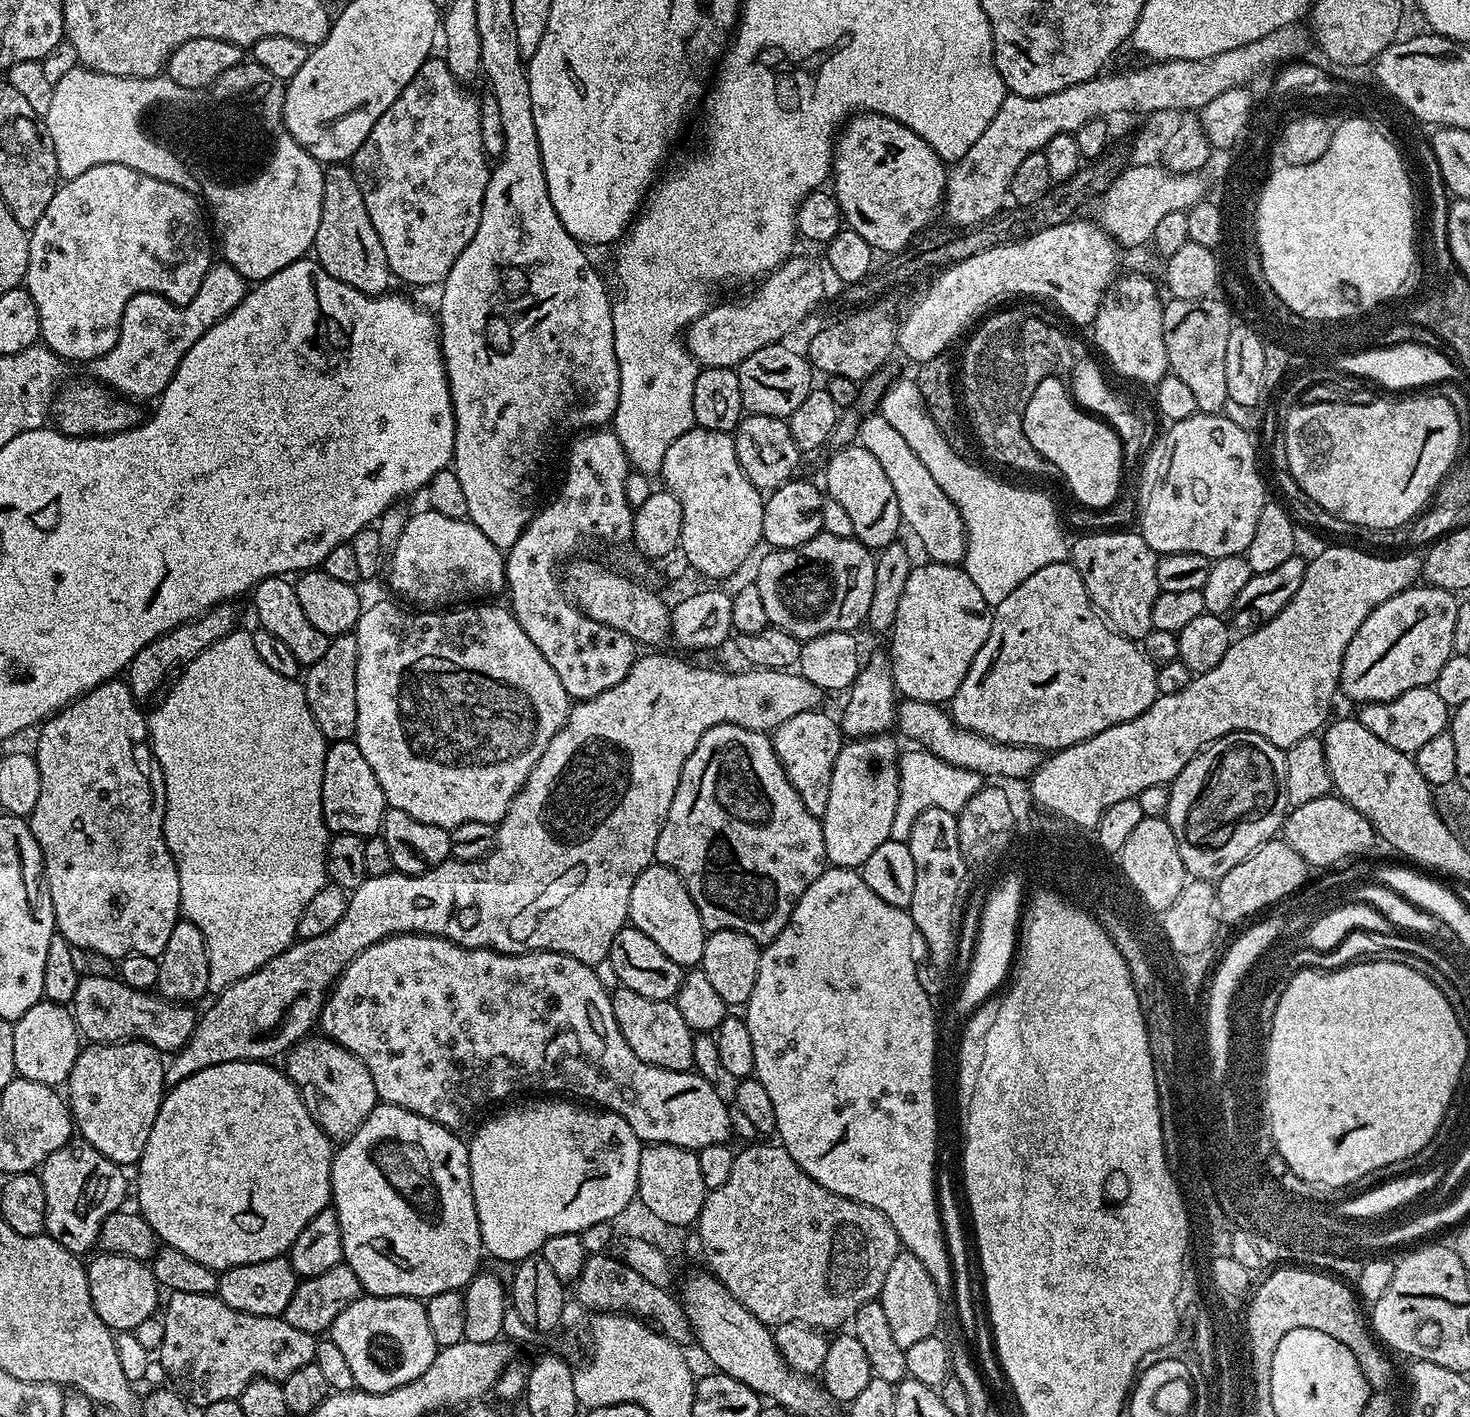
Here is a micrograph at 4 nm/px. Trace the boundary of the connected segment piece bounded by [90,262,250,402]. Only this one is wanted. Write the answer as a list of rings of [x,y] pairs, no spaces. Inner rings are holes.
[[[216,262],[206,278],[202,278],[198,294],[188,304],[171,304],[157,292],[134,294],[134,298],[126,302],[118,342],[109,352],[91,361],[91,375],[112,392],[132,402],[155,401],[166,390],[170,378],[174,378],[174,370],[178,370],[186,350],[190,350],[190,346],[194,346],[194,342],[198,342],[198,338],[202,338],[210,326],[226,318],[226,314],[230,314],[230,310],[242,302],[249,287],[249,281],[238,274],[238,270],[223,262]]]

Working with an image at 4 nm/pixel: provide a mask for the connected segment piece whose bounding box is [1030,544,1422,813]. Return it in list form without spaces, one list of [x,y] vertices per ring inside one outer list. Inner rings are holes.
[[[1334,544],[1327,546],[1319,557],[1307,561],[1302,584],[1298,588],[1298,594],[1294,594],[1294,598],[1290,598],[1288,605],[1272,620],[1268,620],[1264,624],[1245,631],[1241,635],[1244,636],[1241,640],[1240,637],[1233,639],[1232,645],[1228,647],[1226,654],[1222,658],[1222,662],[1218,662],[1218,666],[1214,666],[1214,670],[1206,670],[1199,673],[1199,675],[1189,681],[1185,688],[1179,689],[1176,693],[1157,695],[1156,700],[1138,718],[1134,718],[1130,722],[1122,722],[1118,726],[1110,726],[1110,730],[1102,730],[1102,734],[1094,734],[1094,738],[1083,740],[1069,748],[1053,751],[1049,755],[1052,757],[1049,760],[1047,757],[1041,763],[1040,769],[1030,778],[1033,802],[1045,813],[1050,813],[1050,806],[1052,804],[1060,804],[1060,798],[1066,798],[1066,810],[1081,812],[1084,810],[1084,807],[1086,810],[1090,810],[1088,800],[1092,800],[1096,804],[1096,808],[1106,811],[1110,810],[1110,806],[1114,801],[1126,802],[1127,800],[1137,799],[1140,792],[1150,786],[1158,786],[1159,784],[1171,785],[1176,775],[1186,766],[1186,762],[1190,762],[1203,748],[1207,748],[1208,745],[1214,743],[1218,738],[1222,738],[1231,732],[1256,732],[1262,738],[1266,738],[1266,742],[1278,746],[1281,750],[1286,750],[1290,746],[1294,746],[1294,742],[1302,742],[1302,738],[1317,735],[1329,723],[1330,715],[1328,716],[1328,711],[1332,708],[1332,699],[1338,696],[1342,658],[1346,654],[1346,646],[1350,646],[1350,638],[1354,638],[1358,626],[1362,626],[1362,622],[1376,607],[1382,602],[1394,598],[1398,593],[1405,592],[1408,588],[1413,587],[1421,579],[1421,576],[1422,560],[1419,555],[1376,556],[1350,546],[1334,546]]]

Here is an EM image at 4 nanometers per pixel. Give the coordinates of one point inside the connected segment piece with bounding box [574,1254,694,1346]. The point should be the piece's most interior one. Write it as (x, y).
(606, 1284)

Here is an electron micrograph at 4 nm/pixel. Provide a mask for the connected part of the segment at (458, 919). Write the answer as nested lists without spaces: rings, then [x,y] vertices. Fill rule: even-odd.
[[[660,650],[653,652],[656,652],[653,656],[637,655],[626,678],[622,678],[618,686],[610,686],[610,690],[589,700],[573,703],[569,707],[568,720],[562,726],[562,730],[558,730],[558,734],[550,738],[550,746],[546,746],[542,758],[538,758],[534,770],[530,770],[526,782],[520,788],[520,793],[510,802],[508,813],[500,819],[496,829],[496,844],[489,856],[483,856],[481,860],[474,862],[449,858],[432,868],[427,868],[424,872],[419,872],[416,876],[395,870],[382,874],[381,877],[367,876],[362,886],[355,888],[349,895],[346,914],[342,914],[342,918],[326,934],[318,934],[305,940],[297,939],[285,952],[270,958],[266,966],[254,970],[254,974],[246,974],[246,978],[234,982],[213,999],[216,1001],[197,1019],[194,1034],[190,1034],[190,1038],[181,1046],[180,1051],[167,1061],[164,1069],[165,1085],[171,1086],[182,1082],[198,1074],[198,1070],[206,1070],[222,1062],[235,1060],[272,1062],[275,1061],[275,1056],[283,1057],[293,1044],[305,1039],[317,1027],[324,1002],[328,999],[333,984],[346,970],[346,966],[350,966],[350,962],[354,962],[354,958],[358,958],[362,950],[374,946],[376,942],[385,940],[388,936],[403,936],[406,932],[416,932],[420,936],[437,936],[449,940],[463,948],[490,948],[494,952],[504,952],[508,956],[520,956],[523,952],[557,952],[570,958],[578,958],[578,962],[583,964],[603,965],[610,954],[610,942],[614,942],[614,934],[618,934],[618,930],[622,930],[629,923],[630,892],[634,890],[634,882],[638,882],[638,874],[642,874],[642,870],[646,870],[649,864],[655,861],[658,834],[662,834],[666,814],[670,814],[670,802],[674,802],[674,790],[678,790],[678,778],[682,774],[682,766],[686,758],[694,754],[694,746],[698,746],[702,734],[706,734],[706,730],[719,724],[737,724],[755,732],[771,733],[773,728],[786,722],[786,718],[794,718],[794,714],[803,712],[815,712],[823,705],[820,703],[826,700],[826,693],[818,686],[814,686],[814,682],[806,682],[804,676],[792,670],[779,672],[758,668],[744,670],[748,672],[715,672],[712,668],[699,668],[696,664],[687,664],[686,661],[678,660],[674,656],[663,656]]]

